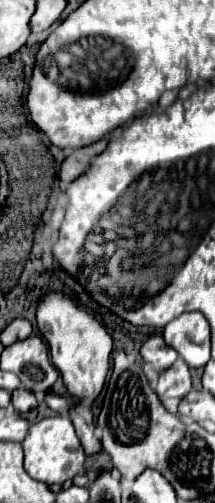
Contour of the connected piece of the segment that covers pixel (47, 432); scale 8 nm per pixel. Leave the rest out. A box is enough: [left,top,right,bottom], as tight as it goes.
[23,415,85,485]

